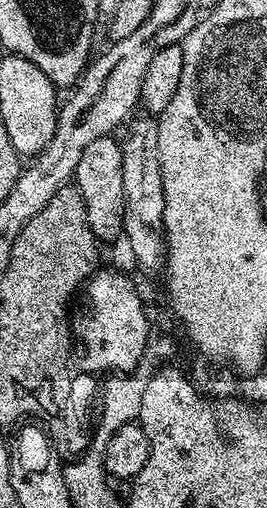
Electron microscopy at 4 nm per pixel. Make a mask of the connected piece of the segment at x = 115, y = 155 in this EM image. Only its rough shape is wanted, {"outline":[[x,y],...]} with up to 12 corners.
{"outline":[[108,136],[87,145],[75,175],[98,243],[125,228],[123,152]]}

